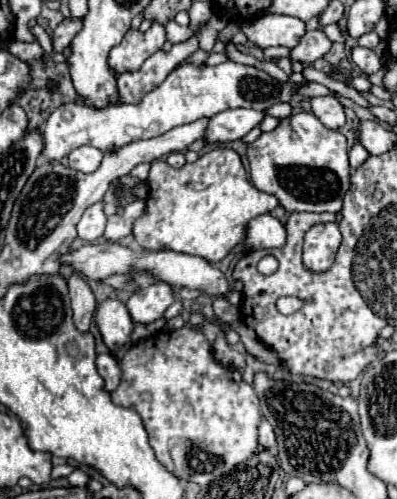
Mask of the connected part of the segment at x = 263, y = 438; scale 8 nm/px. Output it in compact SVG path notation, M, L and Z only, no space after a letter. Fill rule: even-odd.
M262 418L260 426L258 426L258 444L262 448L272 448L276 444L276 438L274 438L274 428L270 426L270 422L266 418Z

